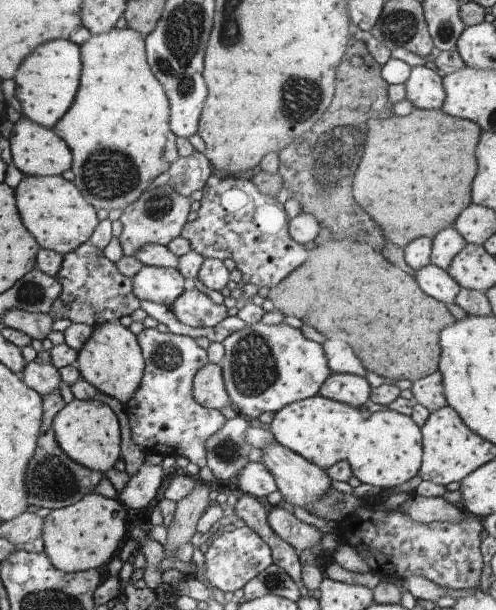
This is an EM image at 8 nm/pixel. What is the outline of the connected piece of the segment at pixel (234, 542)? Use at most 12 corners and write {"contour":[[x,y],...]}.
{"contour":[[249,526],[204,552],[209,585],[234,592],[273,564]]}

